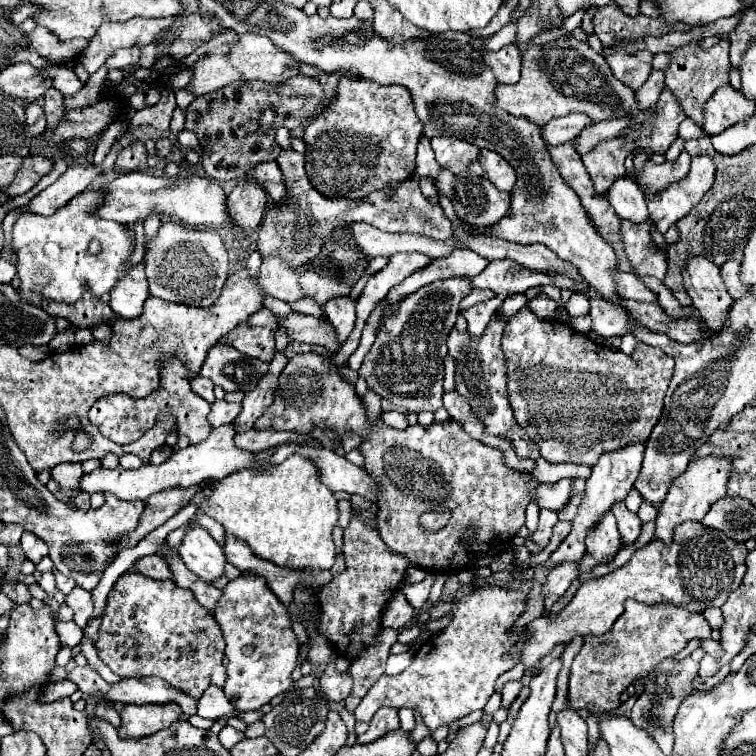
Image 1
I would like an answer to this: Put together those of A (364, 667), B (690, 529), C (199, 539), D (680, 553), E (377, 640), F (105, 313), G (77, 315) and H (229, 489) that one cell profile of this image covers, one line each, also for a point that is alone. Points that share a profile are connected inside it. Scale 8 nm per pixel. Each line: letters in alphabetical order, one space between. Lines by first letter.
A E
B D
C
F G
H

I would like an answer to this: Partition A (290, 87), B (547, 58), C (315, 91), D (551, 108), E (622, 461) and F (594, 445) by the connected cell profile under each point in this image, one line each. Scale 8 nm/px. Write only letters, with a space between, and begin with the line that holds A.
A C
B D
E
F

